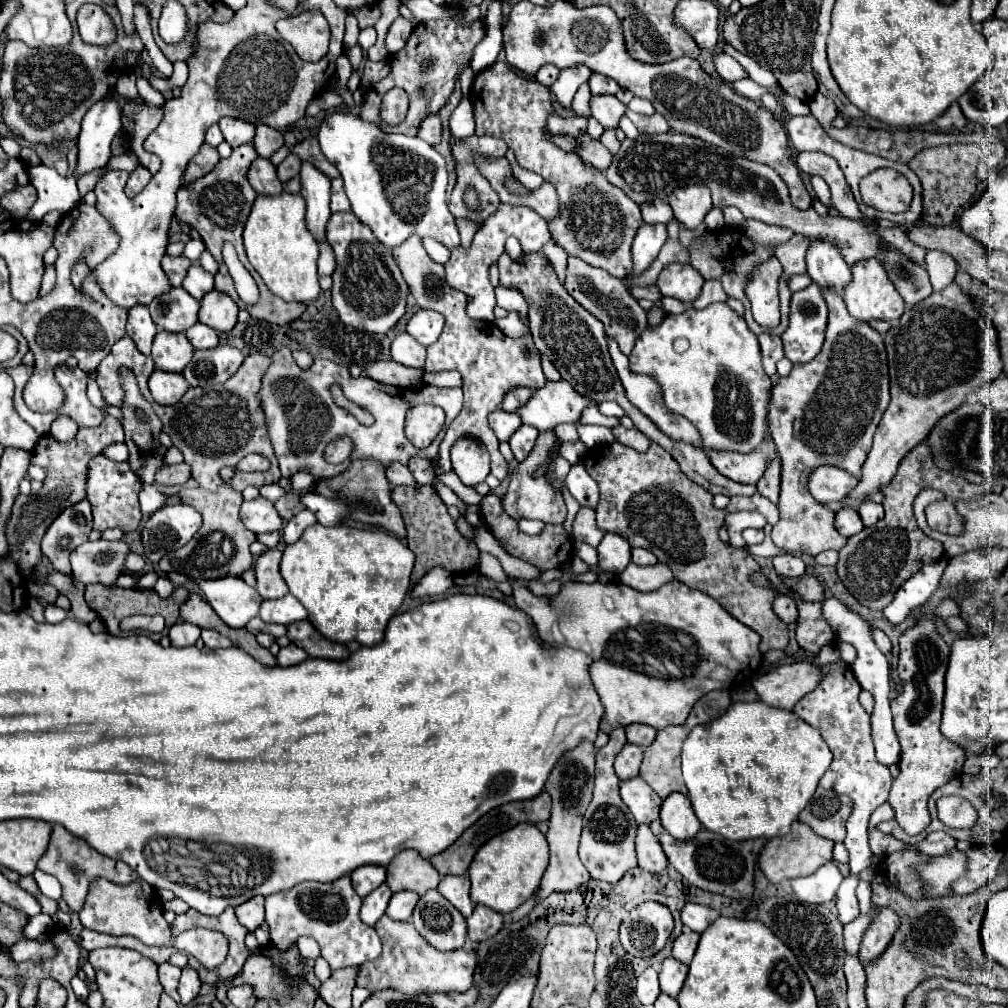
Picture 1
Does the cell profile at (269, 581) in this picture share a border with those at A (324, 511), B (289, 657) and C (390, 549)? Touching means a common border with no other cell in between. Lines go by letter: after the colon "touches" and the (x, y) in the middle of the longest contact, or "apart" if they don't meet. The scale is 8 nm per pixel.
A: apart
B: apart
C: touches (281, 575)

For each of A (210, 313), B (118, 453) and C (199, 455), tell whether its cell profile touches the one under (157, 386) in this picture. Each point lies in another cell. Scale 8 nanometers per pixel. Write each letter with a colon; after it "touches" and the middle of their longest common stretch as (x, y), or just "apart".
A: apart
B: apart
C: touches (182, 396)

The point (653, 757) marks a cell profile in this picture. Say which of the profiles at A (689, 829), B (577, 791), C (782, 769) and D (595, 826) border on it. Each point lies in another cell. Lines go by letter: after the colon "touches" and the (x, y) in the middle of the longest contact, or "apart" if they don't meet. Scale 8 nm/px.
A: touches (675, 791)
B: apart
C: touches (681, 763)
D: apart

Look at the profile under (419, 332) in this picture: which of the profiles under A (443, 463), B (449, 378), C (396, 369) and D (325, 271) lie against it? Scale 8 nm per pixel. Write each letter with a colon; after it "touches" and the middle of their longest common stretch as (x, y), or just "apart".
A: touches (443, 322)
B: apart
C: apart
D: apart

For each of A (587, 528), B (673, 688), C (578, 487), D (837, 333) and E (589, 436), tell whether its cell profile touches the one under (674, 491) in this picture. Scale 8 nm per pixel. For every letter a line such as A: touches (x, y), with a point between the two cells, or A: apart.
A: touches (596, 522)
B: touches (724, 609)
C: touches (594, 481)
D: touches (779, 515)
E: touches (602, 445)

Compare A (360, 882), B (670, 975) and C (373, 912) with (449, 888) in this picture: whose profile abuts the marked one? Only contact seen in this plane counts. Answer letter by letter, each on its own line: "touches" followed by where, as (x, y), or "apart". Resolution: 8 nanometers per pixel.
A: apart
B: apart
C: apart

